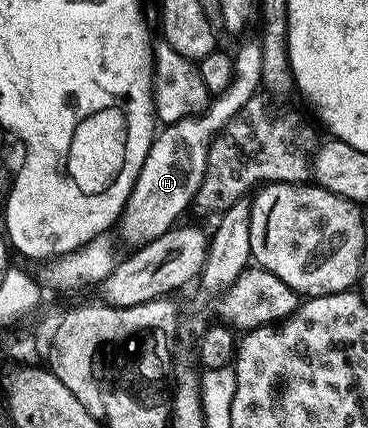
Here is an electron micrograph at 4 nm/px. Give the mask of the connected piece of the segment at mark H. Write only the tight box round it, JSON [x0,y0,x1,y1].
[124,39,264,240]

